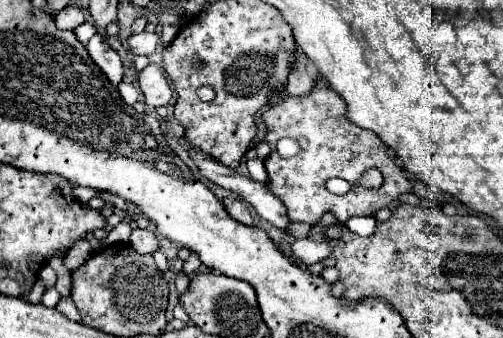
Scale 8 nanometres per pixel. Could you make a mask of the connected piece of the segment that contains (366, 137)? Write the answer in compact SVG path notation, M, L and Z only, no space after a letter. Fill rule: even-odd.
M318 79L310 93L300 97L284 97L280 105L270 107L262 113L266 125L266 141L272 147L270 157L264 161L268 181L264 183L286 207L292 223L320 223L326 211L332 211L338 223L346 223L354 215L376 215L380 209L388 207L392 201L400 199L402 193L412 191L412 183L402 175L402 167L396 165L388 147L372 133L356 127L346 119L344 99L322 79ZM282 137L292 137L300 143L300 153L292 159L284 159L276 151L276 141ZM376 167L384 183L378 189L366 189L360 185L362 175ZM332 177L346 179L352 189L346 195L332 195L326 189L326 181Z

